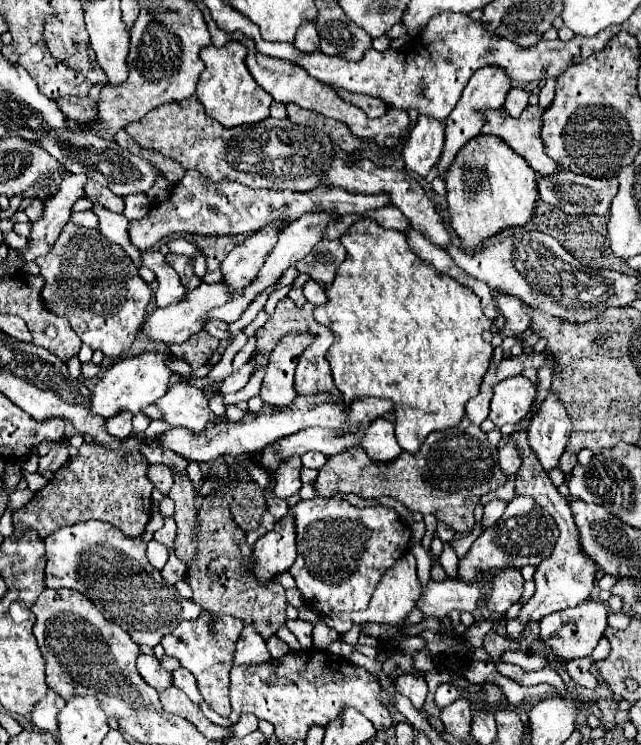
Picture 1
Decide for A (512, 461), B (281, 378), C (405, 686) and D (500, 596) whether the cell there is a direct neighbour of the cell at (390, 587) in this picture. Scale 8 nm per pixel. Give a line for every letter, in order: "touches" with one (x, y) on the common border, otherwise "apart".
A: apart
B: apart
C: apart
D: apart

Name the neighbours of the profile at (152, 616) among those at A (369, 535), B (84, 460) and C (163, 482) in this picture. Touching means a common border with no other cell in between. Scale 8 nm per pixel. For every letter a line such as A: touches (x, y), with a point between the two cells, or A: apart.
A: apart
B: touches (91, 520)
C: apart

